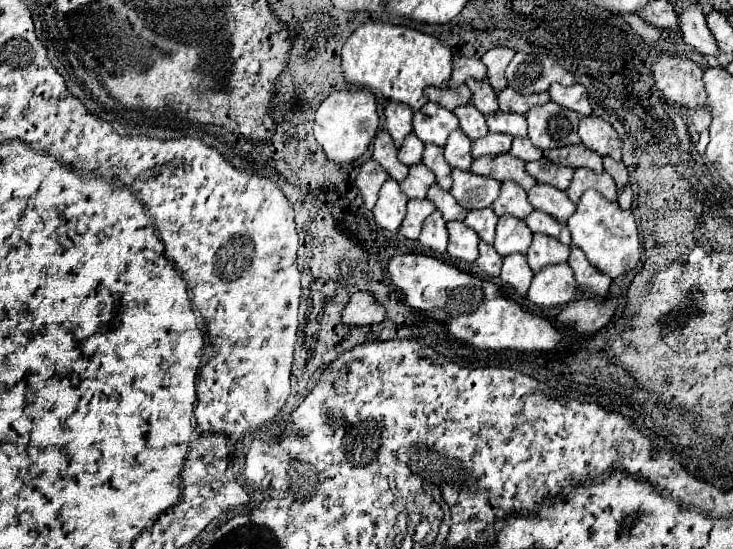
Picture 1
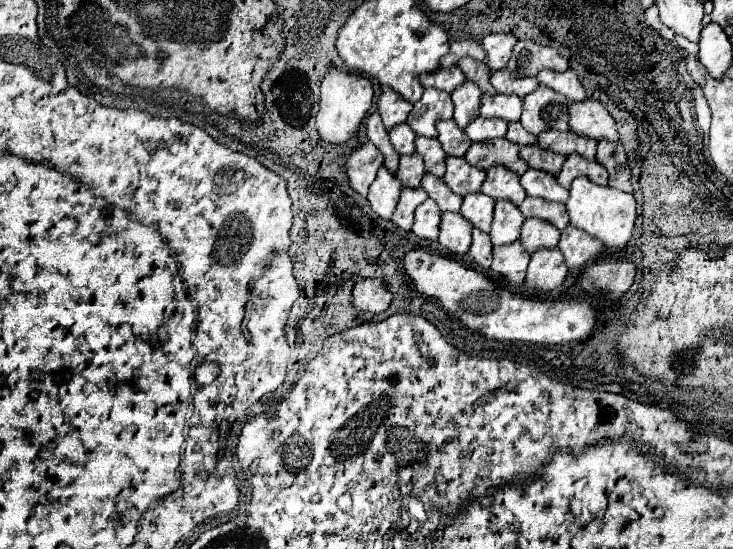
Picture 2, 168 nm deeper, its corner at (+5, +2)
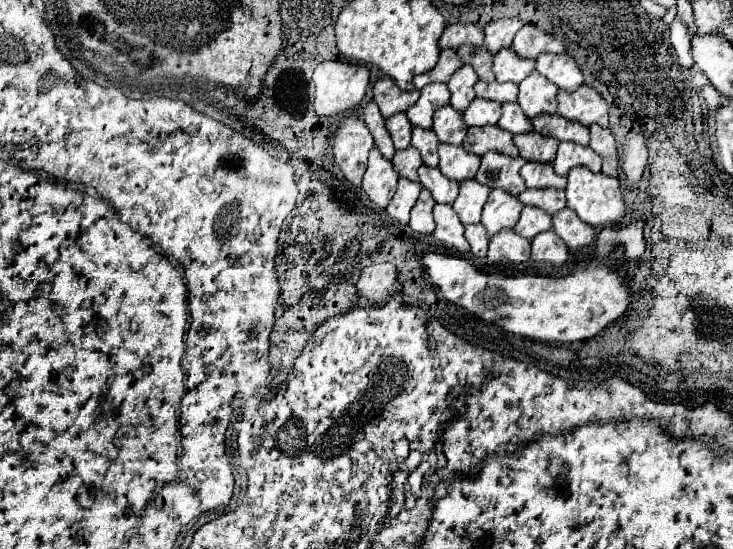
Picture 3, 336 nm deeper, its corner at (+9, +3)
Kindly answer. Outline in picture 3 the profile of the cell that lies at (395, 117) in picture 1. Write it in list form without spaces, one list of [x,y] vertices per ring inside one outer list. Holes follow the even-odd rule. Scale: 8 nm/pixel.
[[[389,77],[379,79],[373,87],[373,101],[379,105],[379,111],[385,119],[389,119],[389,115],[395,113],[405,113],[407,107],[413,105],[417,99],[419,99],[417,89],[413,93],[405,93]]]

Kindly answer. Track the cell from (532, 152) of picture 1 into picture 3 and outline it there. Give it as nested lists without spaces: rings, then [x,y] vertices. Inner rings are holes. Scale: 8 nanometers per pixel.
[[[505,103],[503,105],[503,115],[499,119],[501,129],[513,133],[513,135],[521,135],[521,133],[531,133],[533,125],[529,119],[525,119],[521,107],[517,107],[517,103]]]

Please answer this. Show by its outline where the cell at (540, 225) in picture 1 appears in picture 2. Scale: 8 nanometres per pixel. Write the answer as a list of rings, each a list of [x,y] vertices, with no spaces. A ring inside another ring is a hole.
[[[527,196],[523,200],[523,204],[519,206],[519,210],[523,212],[525,218],[531,218],[531,216],[541,218],[541,220],[553,224],[559,230],[563,230],[565,224],[569,224],[569,216],[567,216],[565,204],[557,204],[557,202],[549,202],[549,200]]]

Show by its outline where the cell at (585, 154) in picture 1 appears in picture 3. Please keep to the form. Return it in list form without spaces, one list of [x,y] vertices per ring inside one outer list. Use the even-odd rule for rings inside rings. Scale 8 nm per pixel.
[[[539,115],[533,119],[533,127],[535,133],[553,137],[557,141],[573,141],[583,147],[589,145],[589,129],[575,121],[567,121],[561,115]]]

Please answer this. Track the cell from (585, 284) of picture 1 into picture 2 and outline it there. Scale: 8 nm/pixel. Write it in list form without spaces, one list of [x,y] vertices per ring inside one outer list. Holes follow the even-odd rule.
[[[567,224],[565,230],[561,230],[559,250],[563,252],[569,268],[583,268],[587,262],[593,262],[601,256],[603,244],[601,240],[593,240],[593,236],[587,232],[573,228],[573,224]]]

